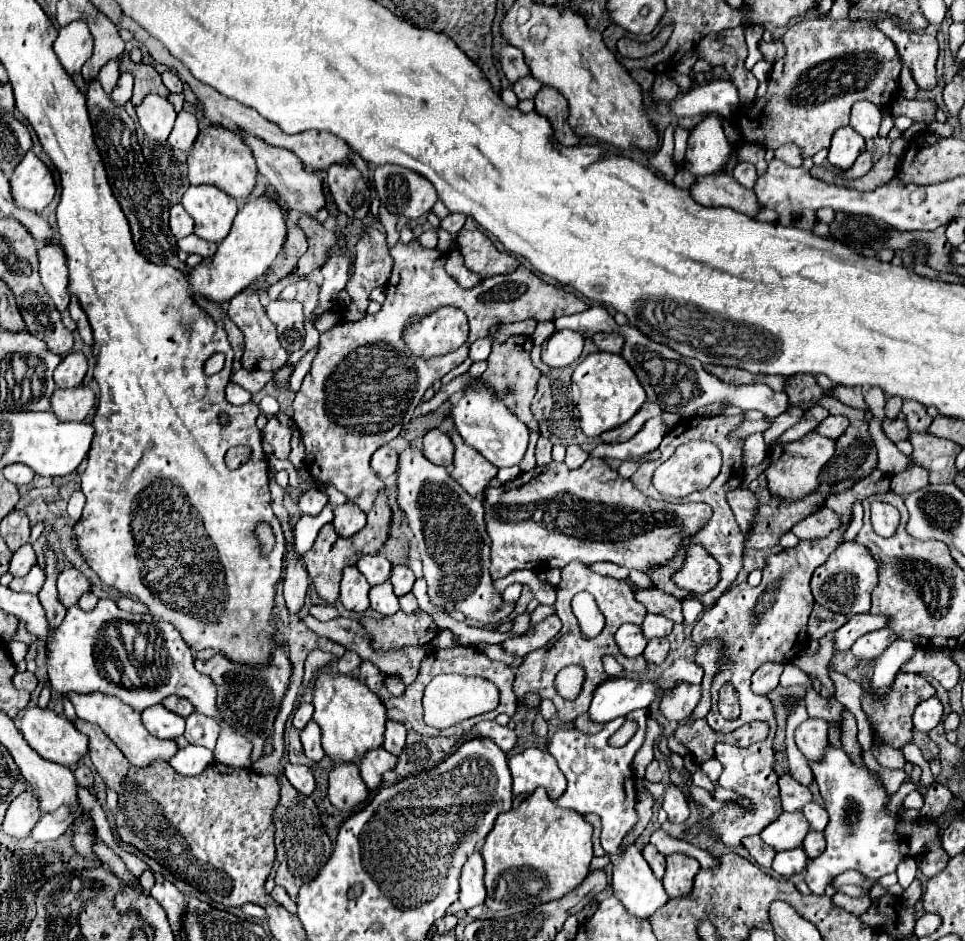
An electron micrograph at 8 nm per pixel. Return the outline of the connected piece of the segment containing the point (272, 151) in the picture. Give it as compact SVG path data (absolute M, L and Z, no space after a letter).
M237 129L237 133L241 135L241 139L245 139L245 145L253 151L259 175L263 175L263 179L273 187L273 191L279 195L279 199L289 209L297 209L297 211L307 213L307 215L315 215L317 209L321 209L325 205L325 197L323 197L323 189L321 189L319 177L315 173L307 171L305 165L301 163L301 159L295 153L289 153L287 149L273 147L273 145L265 143L263 139L257 139L257 137L249 135L247 131Z

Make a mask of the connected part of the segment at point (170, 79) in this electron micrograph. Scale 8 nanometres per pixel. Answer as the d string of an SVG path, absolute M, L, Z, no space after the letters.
M165 71L165 73L161 75L161 79L163 79L163 85L165 85L171 93L181 93L181 91L183 91L183 81L177 77L175 71Z

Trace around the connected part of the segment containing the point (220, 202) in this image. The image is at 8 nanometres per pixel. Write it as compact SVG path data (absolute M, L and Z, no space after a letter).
M191 185L181 205L195 219L195 235L211 243L221 243L227 237L237 215L235 199L213 185Z

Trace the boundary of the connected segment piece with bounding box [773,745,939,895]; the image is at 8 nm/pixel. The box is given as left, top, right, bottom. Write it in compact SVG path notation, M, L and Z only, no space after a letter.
M835 745L825 747L825 759L821 759L821 763L809 763L809 767L815 775L821 797L825 801L825 809L829 813L829 823L823 831L827 847L817 859L809 859L803 847L777 853L773 861L773 871L777 875L789 879L807 867L805 883L809 885L811 893L823 895L831 879L847 869L863 873L871 883L881 875L893 873L903 857L917 857L929 851L933 839L937 837L939 819L925 823L899 823L897 817L883 813L887 793L883 793L883 789L879 789L865 771L857 769L841 749Z

